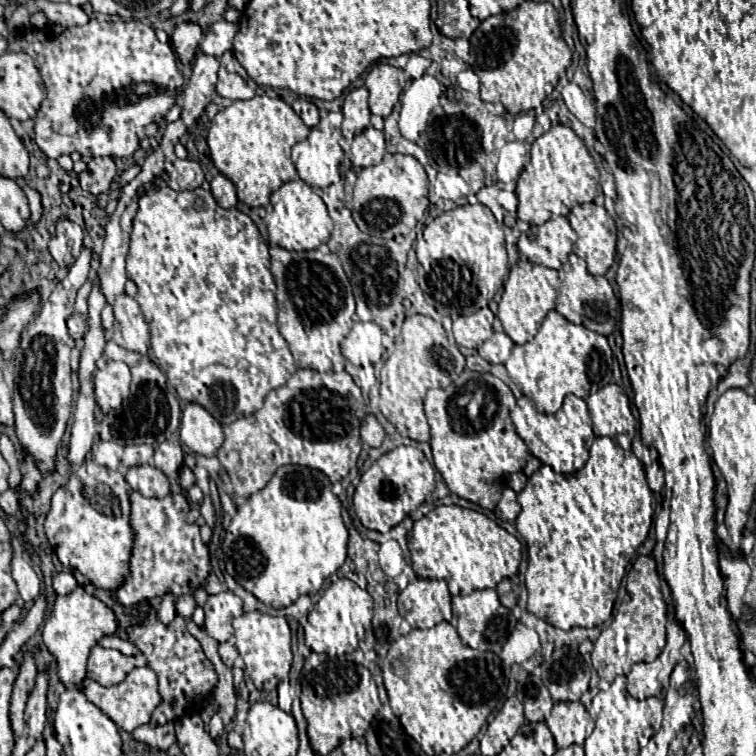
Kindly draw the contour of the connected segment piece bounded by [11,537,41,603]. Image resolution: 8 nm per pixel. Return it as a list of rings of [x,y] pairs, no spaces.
[[[12,537],[12,555],[11,573],[18,588],[20,597],[25,603],[35,600],[41,593],[41,580],[34,571],[29,556],[22,541]]]

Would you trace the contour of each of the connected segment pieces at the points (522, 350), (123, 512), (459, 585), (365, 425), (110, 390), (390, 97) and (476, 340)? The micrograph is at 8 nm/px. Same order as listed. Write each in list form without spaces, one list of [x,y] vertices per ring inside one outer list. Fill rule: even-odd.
[[[550,311],[536,337],[524,345],[514,345],[506,361],[510,379],[520,385],[522,393],[540,413],[556,413],[568,393],[588,399],[590,393],[612,383],[612,351],[604,335],[568,323],[560,313]]]
[[[86,459],[70,475],[68,483],[62,485],[52,495],[52,509],[46,515],[46,537],[48,537],[48,543],[52,545],[52,549],[56,551],[60,563],[66,569],[80,571],[98,589],[116,589],[128,573],[128,561],[130,561],[130,553],[132,553],[134,533],[128,523],[128,515],[130,515],[130,501],[128,501],[124,477],[118,471],[112,471],[108,467],[94,463],[92,459]]]
[[[458,505],[434,507],[414,523],[408,541],[412,569],[422,579],[444,579],[451,595],[470,595],[476,589],[496,587],[502,579],[518,573],[522,545],[514,535],[496,525],[484,513]]]
[[[366,415],[366,419],[362,421],[362,429],[360,429],[360,435],[362,435],[362,443],[370,445],[370,447],[380,447],[382,441],[384,441],[384,429],[382,425],[378,423],[378,419],[374,415]]]
[[[106,361],[94,375],[94,397],[104,413],[119,409],[130,394],[130,367],[122,361]]]
[[[378,63],[368,73],[364,85],[370,91],[370,111],[380,117],[388,117],[398,103],[404,89],[404,71],[386,63]]]
[[[478,311],[474,315],[460,315],[458,319],[454,319],[454,339],[458,345],[468,347],[468,349],[476,349],[480,347],[480,343],[484,343],[486,339],[492,337],[492,323],[488,321],[488,317]]]

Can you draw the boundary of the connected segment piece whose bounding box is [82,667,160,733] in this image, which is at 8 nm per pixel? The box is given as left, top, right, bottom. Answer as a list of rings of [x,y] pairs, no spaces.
[[[140,667],[140,669],[130,671],[126,681],[112,685],[112,687],[102,687],[92,679],[84,679],[82,691],[86,693],[88,701],[98,705],[120,729],[124,729],[128,733],[132,733],[136,727],[140,727],[144,723],[150,723],[152,711],[160,705],[160,693],[156,687],[156,673],[148,667]]]

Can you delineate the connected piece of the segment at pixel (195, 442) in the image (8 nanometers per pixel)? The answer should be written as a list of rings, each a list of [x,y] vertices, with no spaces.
[[[188,403],[180,419],[180,441],[194,453],[212,457],[224,441],[222,425],[198,403]]]

